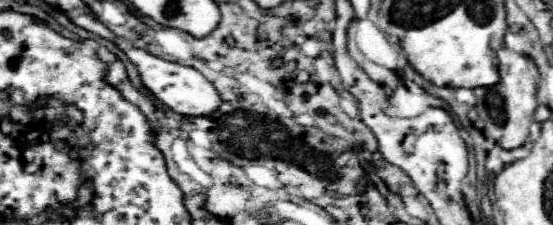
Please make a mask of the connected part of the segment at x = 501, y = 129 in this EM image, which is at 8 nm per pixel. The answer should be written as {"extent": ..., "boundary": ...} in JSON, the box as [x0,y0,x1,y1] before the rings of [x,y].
{"extent":[483,49,537,149],"boundary":[[[499,49],[497,51],[497,59],[501,65],[501,81],[495,85],[497,93],[503,97],[503,107],[505,107],[505,123],[503,125],[485,125],[483,135],[491,137],[497,145],[501,145],[503,149],[515,149],[521,147],[527,139],[529,139],[529,125],[533,123],[533,113],[537,109],[537,85],[535,85],[535,77],[531,73],[531,59],[515,53],[511,49]]]}

